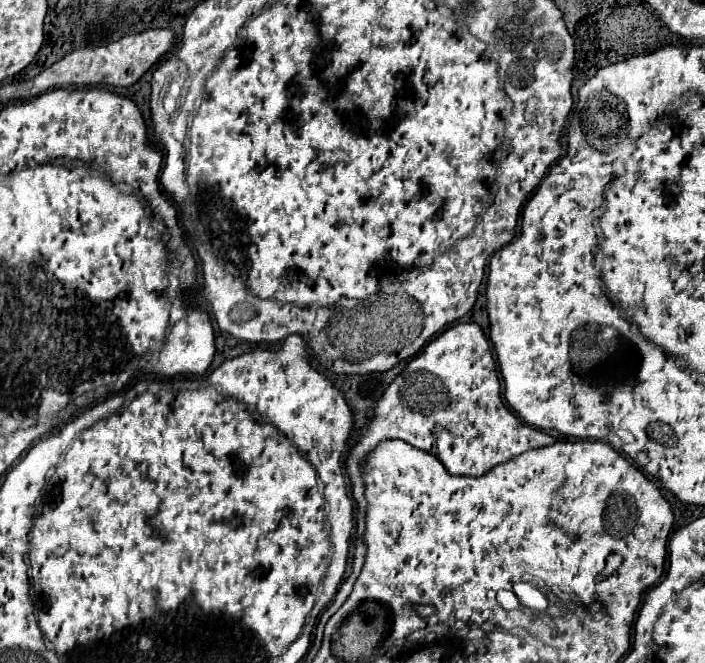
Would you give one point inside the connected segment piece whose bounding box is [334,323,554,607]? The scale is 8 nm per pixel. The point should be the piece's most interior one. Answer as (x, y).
(447, 401)

